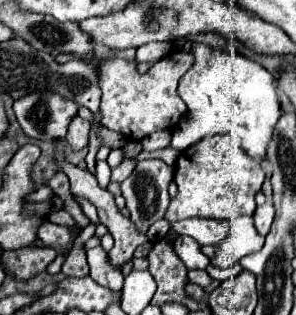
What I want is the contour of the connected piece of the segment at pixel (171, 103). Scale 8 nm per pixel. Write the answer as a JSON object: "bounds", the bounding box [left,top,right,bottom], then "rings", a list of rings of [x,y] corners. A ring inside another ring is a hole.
{"bounds":[97,52,195,140],"rings":[[[171,52],[157,64],[153,64],[147,72],[139,74],[135,60],[123,60],[123,58],[99,60],[97,76],[99,76],[99,88],[103,92],[101,98],[103,126],[115,132],[127,130],[131,132],[133,140],[141,140],[151,132],[173,130],[177,122],[187,114],[187,106],[177,94],[177,84],[179,78],[193,66],[193,62],[195,58],[191,54]]]}

